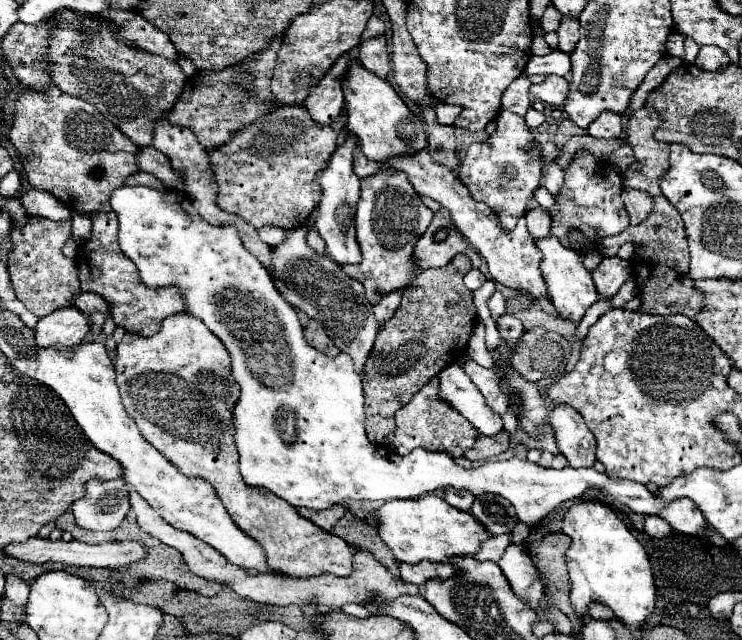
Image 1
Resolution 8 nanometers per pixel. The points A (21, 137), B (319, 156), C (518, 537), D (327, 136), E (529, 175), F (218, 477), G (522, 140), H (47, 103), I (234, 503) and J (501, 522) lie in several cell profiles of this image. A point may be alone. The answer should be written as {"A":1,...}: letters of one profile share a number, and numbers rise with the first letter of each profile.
{"A":1,"B":2,"C":3,"D":2,"E":4,"F":5,"G":4,"H":1,"I":5,"J":6}

